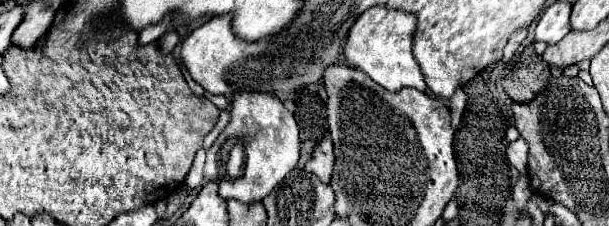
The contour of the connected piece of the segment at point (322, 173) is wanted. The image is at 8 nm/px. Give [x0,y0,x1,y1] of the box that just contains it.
[305,136,333,184]

